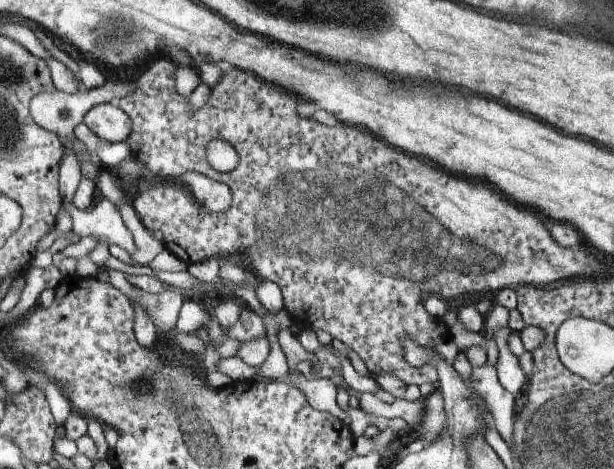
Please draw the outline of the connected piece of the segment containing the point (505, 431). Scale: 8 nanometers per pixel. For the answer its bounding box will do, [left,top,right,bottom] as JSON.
[471,365,518,447]

